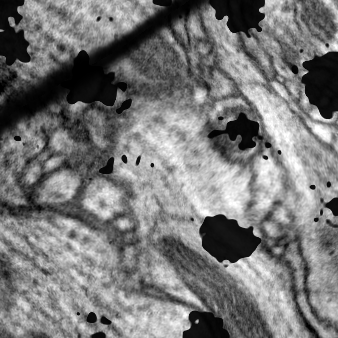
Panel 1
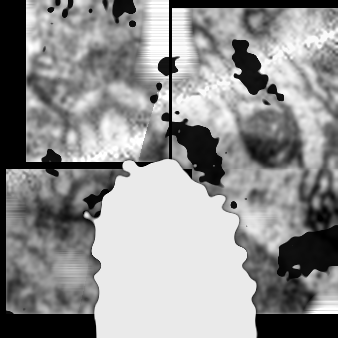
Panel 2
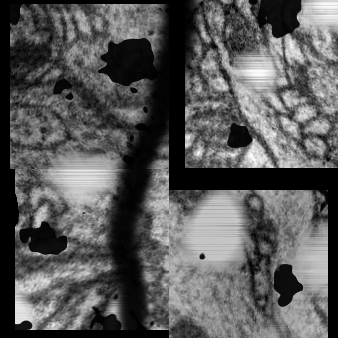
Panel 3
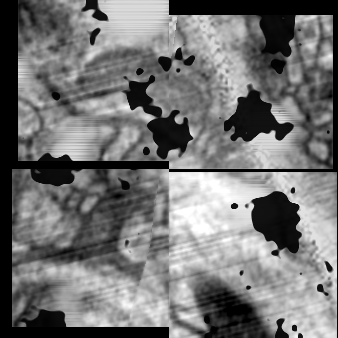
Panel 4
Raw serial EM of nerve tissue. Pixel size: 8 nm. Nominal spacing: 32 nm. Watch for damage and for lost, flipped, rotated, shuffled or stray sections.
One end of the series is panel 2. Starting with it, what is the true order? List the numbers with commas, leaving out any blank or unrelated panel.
2, 1, 4, 3

